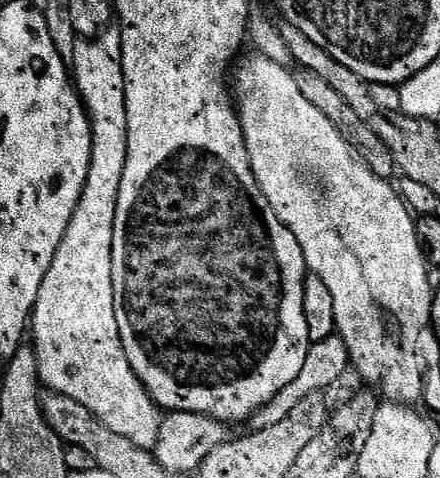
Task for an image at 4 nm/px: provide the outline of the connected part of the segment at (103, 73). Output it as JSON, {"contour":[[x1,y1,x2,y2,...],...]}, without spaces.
{"contour":[[109,27,101,36,77,39,70,72,92,124,90,170,76,213,58,246,58,254,54,254,54,262,50,262,46,278,42,278,42,290,38,290,32,311,30,338,34,340,40,382,47,391,82,402,114,434,130,438,134,446,152,450,158,442,162,409,145,390,138,374,134,374,114,314,112,243,118,190,128,157,119,27]]}

